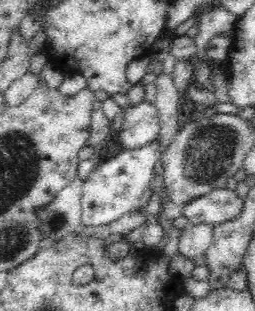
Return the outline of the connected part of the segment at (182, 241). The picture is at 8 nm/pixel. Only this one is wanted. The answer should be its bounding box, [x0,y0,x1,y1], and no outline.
[178,224,214,260]

